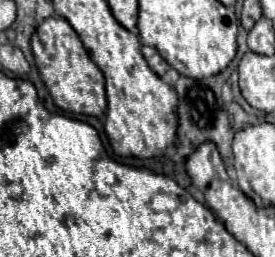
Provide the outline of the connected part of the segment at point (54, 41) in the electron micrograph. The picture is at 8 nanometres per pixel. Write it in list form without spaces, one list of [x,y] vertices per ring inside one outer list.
[[[49,16],[45,18],[31,36],[31,48],[35,56],[35,64],[39,68],[39,74],[53,98],[53,102],[67,110],[77,114],[89,114],[89,116],[103,116],[107,110],[107,96],[105,96],[105,78],[101,70],[95,66],[95,62],[89,58],[89,52],[81,44],[77,32],[71,28],[71,24],[61,16]]]

